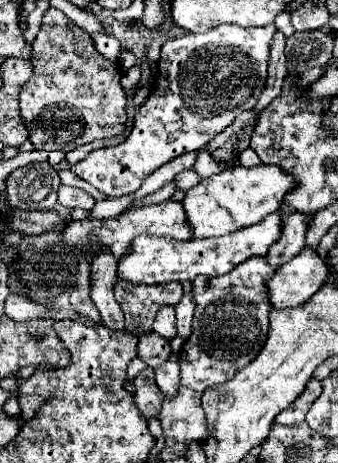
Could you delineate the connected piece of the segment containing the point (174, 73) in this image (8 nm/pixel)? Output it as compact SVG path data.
M219 24L211 32L185 34L161 46L151 94L135 114L129 138L113 148L97 148L71 170L109 198L133 194L165 162L207 146L233 120L257 104L267 80L267 60L275 24L241 28Z

